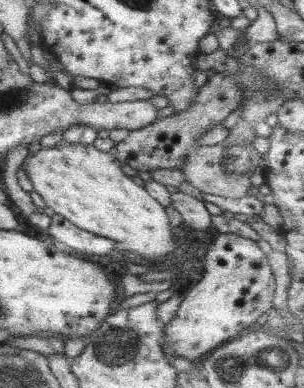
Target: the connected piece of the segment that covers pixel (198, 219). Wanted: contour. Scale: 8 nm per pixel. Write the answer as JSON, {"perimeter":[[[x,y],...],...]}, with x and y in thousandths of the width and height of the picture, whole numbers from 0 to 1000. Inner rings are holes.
{"perimeter":[[[595,492],[559,503],[563,531],[599,557],[609,582],[622,582],[638,595],[674,595],[694,588],[697,554],[681,544],[668,513],[655,515]]]}

